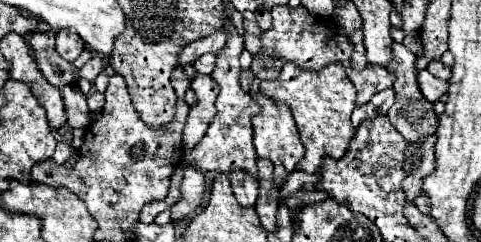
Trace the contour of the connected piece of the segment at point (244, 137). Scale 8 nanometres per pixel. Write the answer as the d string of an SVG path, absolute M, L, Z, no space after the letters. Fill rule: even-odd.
M227 19L225 27L231 33L231 37L229 37L227 45L217 53L215 71L211 73L211 77L219 83L219 89L221 89L219 97L215 101L217 115L215 115L213 123L209 125L205 137L199 141L199 145L191 153L185 153L185 165L195 163L201 171L219 171L225 175L231 175L235 169L243 169L251 177L257 177L257 155L255 155L255 147L253 147L251 117L257 115L257 111L261 111L261 107L239 85L239 73L241 73L239 55L243 51L243 37L237 35L231 19Z

